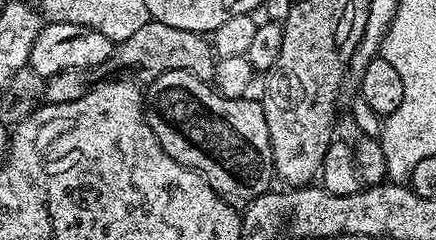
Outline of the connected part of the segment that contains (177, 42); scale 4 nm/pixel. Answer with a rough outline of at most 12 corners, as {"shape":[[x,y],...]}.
{"shape":[[148,19],[96,68],[46,77],[43,100],[77,102],[106,80],[185,70],[215,79],[206,35]]}

